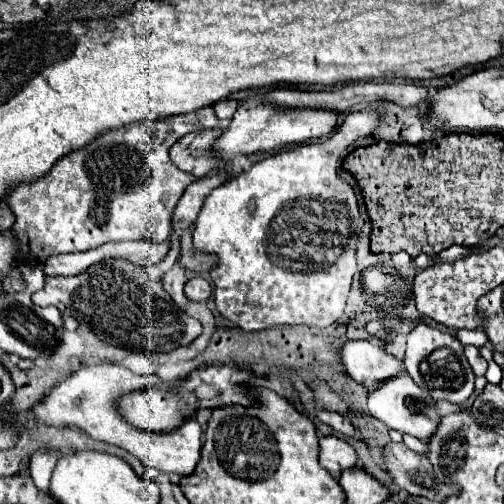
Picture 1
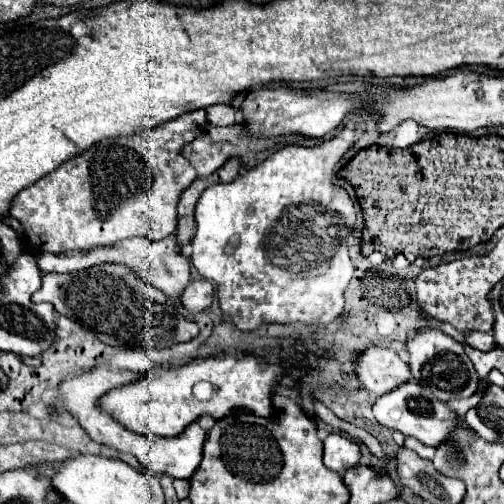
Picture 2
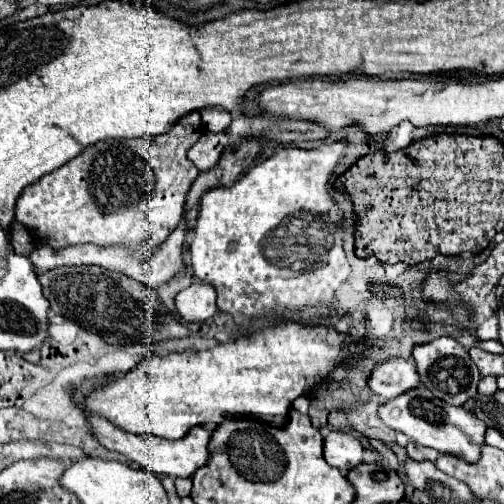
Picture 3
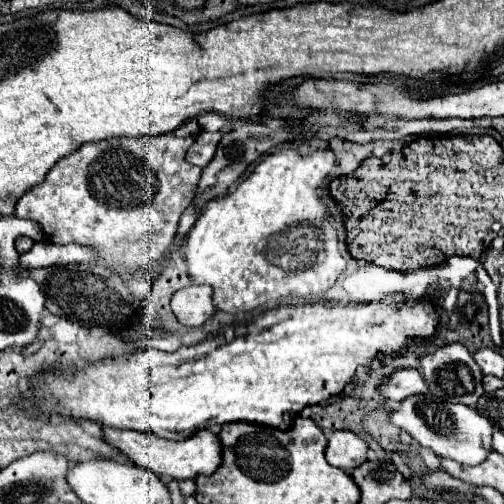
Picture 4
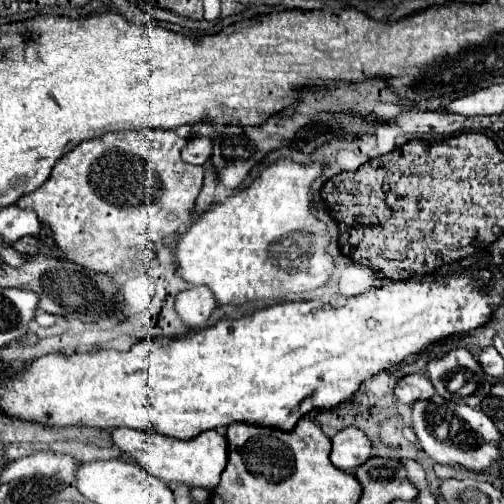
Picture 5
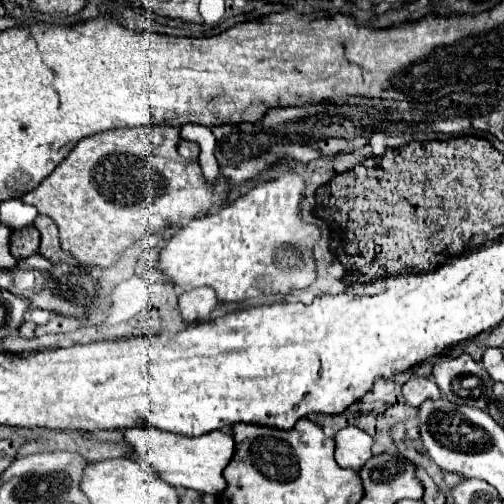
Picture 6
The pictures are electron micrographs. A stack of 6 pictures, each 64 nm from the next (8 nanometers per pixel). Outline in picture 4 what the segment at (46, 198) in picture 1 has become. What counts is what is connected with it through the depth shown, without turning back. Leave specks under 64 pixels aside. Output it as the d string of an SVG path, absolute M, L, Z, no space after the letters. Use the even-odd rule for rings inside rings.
M190 118L170 134L90 142L78 148L74 156L60 160L38 186L24 192L16 204L16 216L40 224L44 238L52 244L86 244L114 254L114 262L122 262L128 268L146 268L150 262L162 258L162 254L170 248L180 214L194 198L202 168L186 162L186 150L198 134L200 124L196 118Z

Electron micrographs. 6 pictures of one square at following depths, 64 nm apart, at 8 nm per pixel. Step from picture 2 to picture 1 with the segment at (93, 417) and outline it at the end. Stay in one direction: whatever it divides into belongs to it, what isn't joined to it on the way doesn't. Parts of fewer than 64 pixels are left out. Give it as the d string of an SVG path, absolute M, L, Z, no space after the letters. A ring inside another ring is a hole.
M104 362L98 366L84 364L64 382L56 384L36 406L30 408L30 420L26 424L28 426L54 426L54 428L80 428L82 432L90 434L94 440L120 446L128 450L130 454L138 456L146 468L152 468L158 472L174 472L180 476L192 474L192 470L196 468L200 460L200 448L202 448L202 442L200 442L202 430L194 418L184 420L172 432L150 434L146 430L132 426L116 408L120 396L126 396L136 390L146 390L150 386L170 388L168 382L164 382L162 378L154 374L136 374L112 362Z

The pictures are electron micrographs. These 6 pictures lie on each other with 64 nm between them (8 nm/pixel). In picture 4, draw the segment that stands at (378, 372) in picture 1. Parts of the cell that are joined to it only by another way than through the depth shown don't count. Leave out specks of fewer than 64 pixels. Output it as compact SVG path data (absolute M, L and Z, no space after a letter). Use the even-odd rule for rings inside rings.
M398 368L390 376L384 376L376 390L388 400L400 402L416 392L428 392L428 386L416 368Z

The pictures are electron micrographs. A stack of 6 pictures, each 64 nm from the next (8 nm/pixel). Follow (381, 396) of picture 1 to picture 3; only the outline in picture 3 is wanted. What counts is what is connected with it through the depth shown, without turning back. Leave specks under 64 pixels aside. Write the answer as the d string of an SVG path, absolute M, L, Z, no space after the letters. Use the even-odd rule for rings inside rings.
M424 386L402 392L400 396L380 404L378 416L388 428L406 434L412 442L416 442L420 446L434 448L434 450L444 452L444 454L454 454L454 456L466 458L468 462L478 460L480 446L484 444L484 432L486 432L484 422L480 422L472 412L468 412L462 406L446 404L444 400L436 398Z

